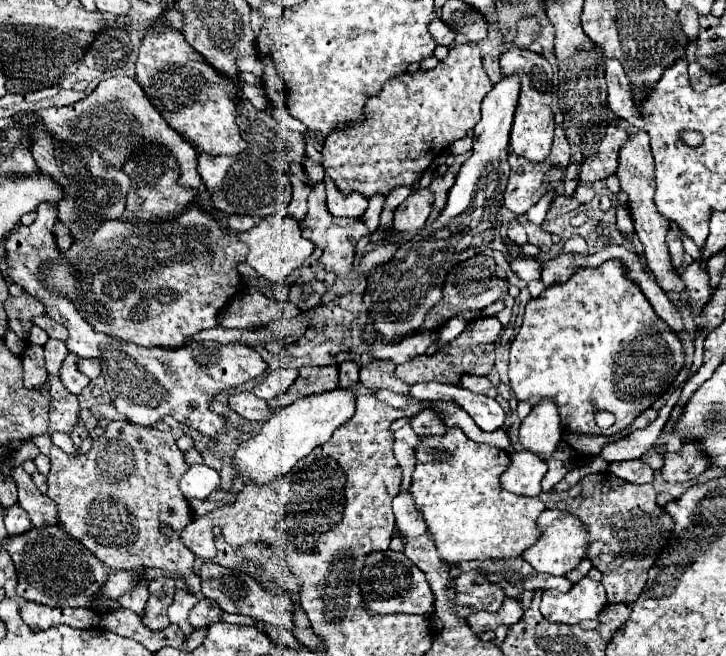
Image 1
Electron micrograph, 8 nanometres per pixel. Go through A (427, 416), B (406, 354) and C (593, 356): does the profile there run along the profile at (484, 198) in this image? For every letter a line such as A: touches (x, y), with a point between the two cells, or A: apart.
A: apart
B: touches (388, 341)
C: apart

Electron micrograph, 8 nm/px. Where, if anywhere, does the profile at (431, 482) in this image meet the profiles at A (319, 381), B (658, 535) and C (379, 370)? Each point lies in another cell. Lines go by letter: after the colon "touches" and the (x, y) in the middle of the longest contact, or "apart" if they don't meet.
A: apart
B: touches (543, 502)
C: apart

